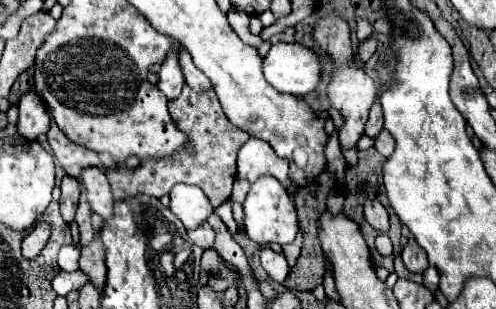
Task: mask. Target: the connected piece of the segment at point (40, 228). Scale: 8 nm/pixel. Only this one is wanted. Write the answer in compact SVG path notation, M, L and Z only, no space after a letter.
M44 221L36 223L34 229L22 241L22 255L30 259L38 257L38 253L44 249L50 235L51 226L48 223Z

